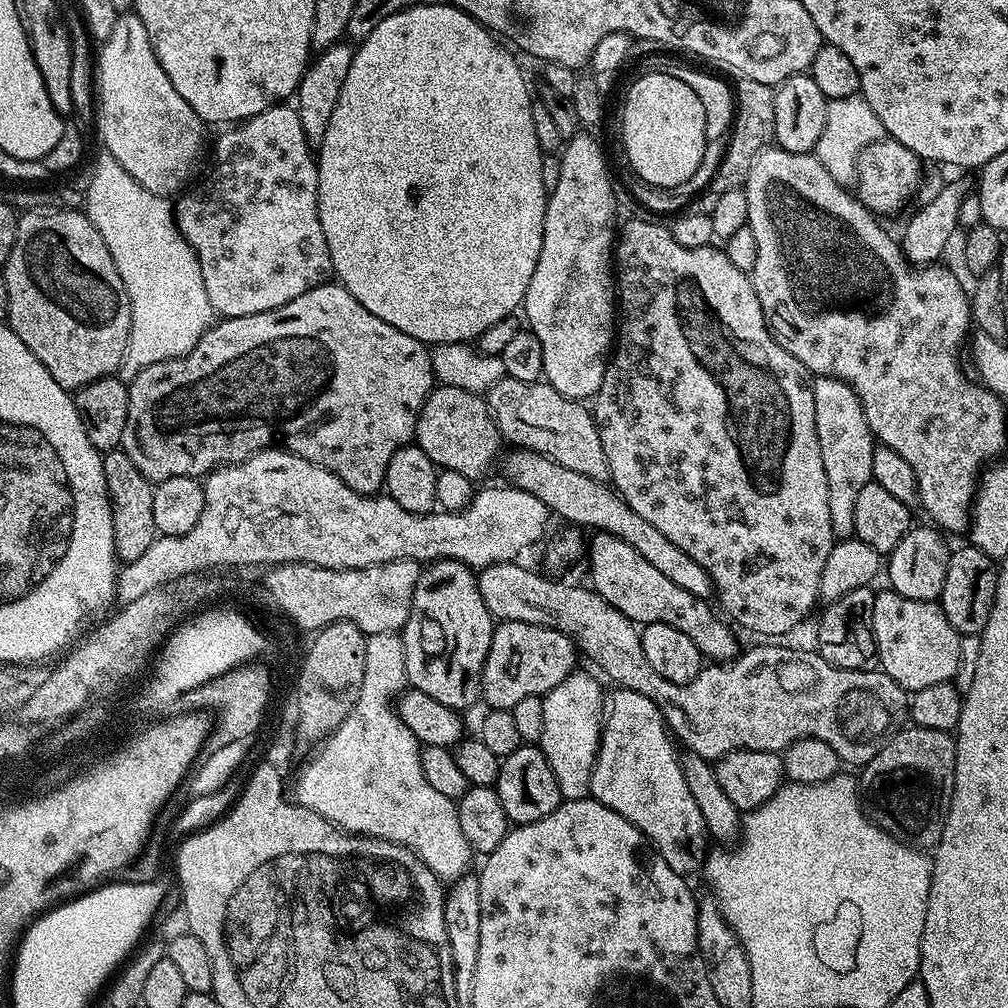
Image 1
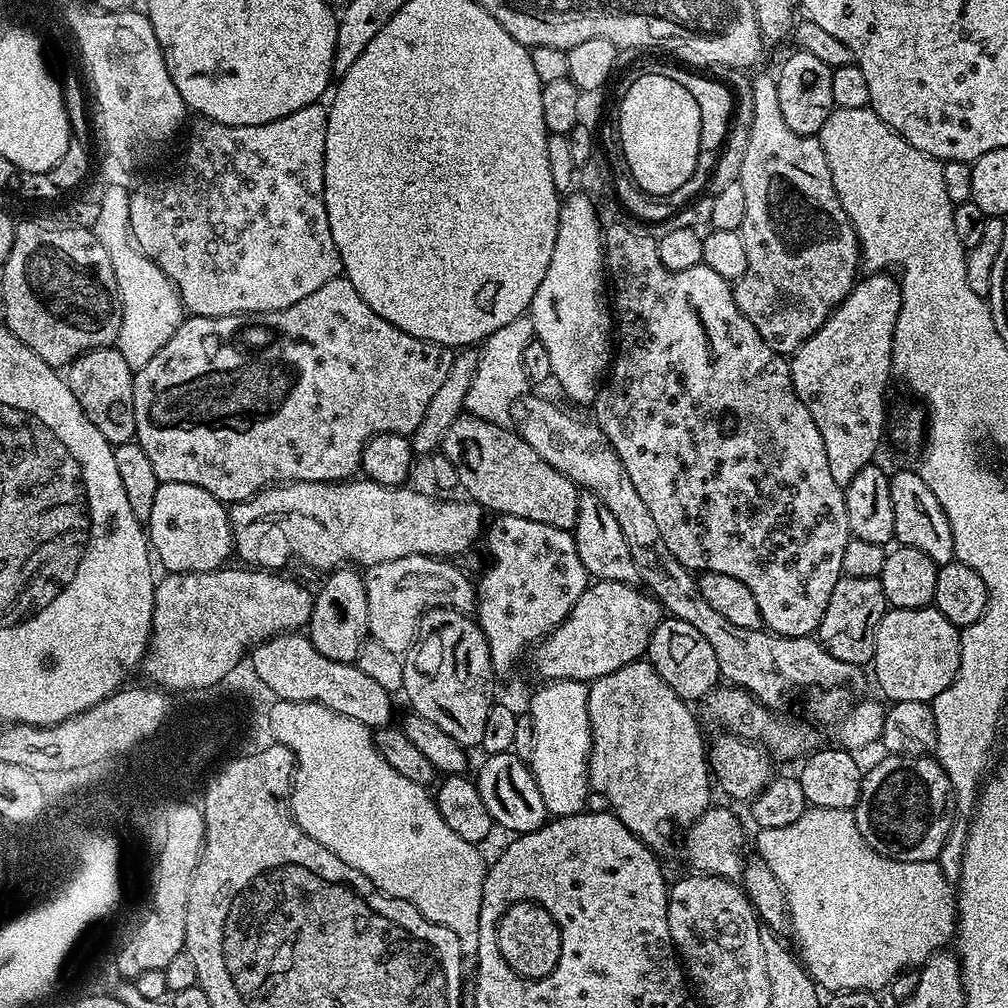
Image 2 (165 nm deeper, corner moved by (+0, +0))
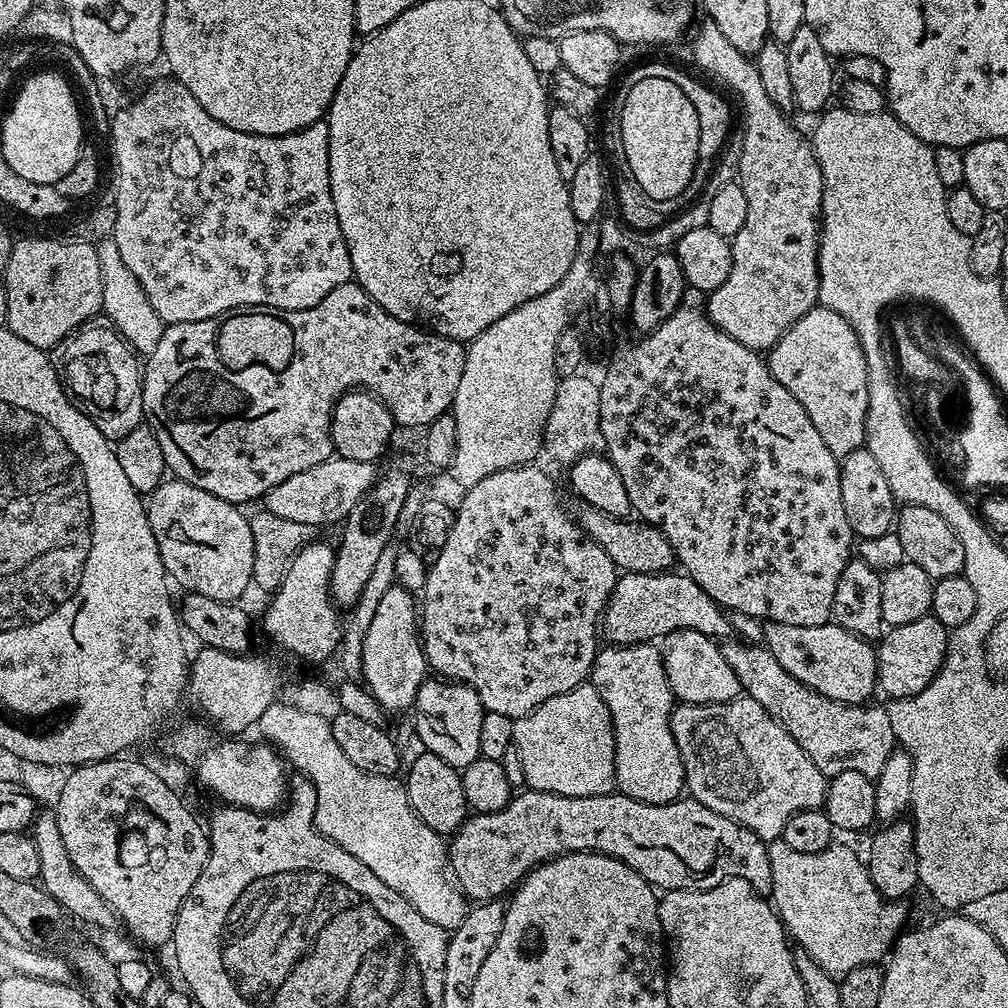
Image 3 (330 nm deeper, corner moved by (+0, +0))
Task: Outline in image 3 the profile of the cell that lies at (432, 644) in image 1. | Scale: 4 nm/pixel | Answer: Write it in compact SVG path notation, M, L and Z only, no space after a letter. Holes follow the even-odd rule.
M443 678L425 679L416 695L415 712L416 732L424 743L423 747L442 758L442 762L463 770L481 759L478 741L485 710L480 695L470 685Z

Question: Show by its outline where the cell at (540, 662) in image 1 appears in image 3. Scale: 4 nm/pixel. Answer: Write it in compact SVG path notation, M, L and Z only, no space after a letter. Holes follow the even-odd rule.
M676 570L650 574L626 572L617 579L608 599L608 607L602 617L602 636L612 646L647 644L687 628L713 638L721 638L732 632L732 624L728 619L729 613L686 574Z

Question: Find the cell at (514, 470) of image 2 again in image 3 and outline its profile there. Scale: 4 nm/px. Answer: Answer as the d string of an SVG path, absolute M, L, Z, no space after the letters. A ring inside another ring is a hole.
M581 503L579 507L580 509L575 509L574 512L576 523L591 540L598 542L598 546L602 546L602 550L606 550L610 562L614 562L621 573L667 572L676 564L676 555L670 542L652 524L643 523L636 518L611 516L598 506Z

